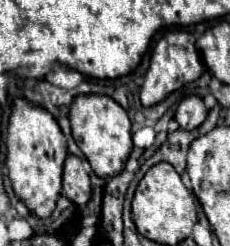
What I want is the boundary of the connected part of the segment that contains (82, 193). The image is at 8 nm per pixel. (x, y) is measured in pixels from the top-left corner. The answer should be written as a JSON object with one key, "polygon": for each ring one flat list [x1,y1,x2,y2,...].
{"polygon":[[67,156,67,160,65,160,63,192,77,206,85,206,89,202,89,198,91,198,89,174,87,174,87,170,83,166,83,160,77,158,77,156]]}

